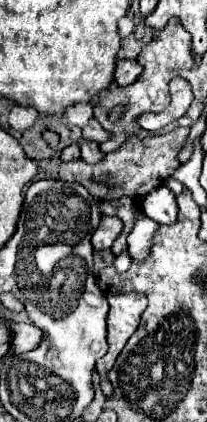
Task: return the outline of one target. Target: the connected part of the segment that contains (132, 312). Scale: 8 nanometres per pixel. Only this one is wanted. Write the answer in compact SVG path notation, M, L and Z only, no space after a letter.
M129 292L129 294L109 294L109 316L107 316L107 342L109 352L97 360L97 374L101 376L101 390L105 396L111 396L111 384L107 380L109 370L113 368L119 352L139 326L139 318L147 308L147 296Z

